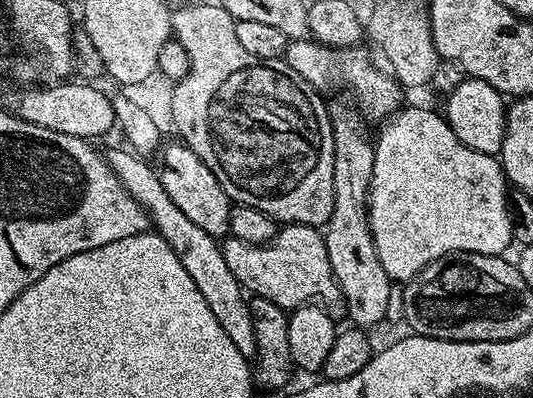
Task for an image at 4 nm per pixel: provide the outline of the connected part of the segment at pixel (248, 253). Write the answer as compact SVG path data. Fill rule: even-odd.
M280 225L266 246L245 244L245 240L237 240L230 236L222 239L221 245L229 272L233 272L233 276L236 277L248 295L273 300L273 304L277 304L288 312L299 306L318 304L324 307L332 318L339 320L344 317L343 294L335 282L333 268L329 264L329 252L325 252L325 240L316 227Z

